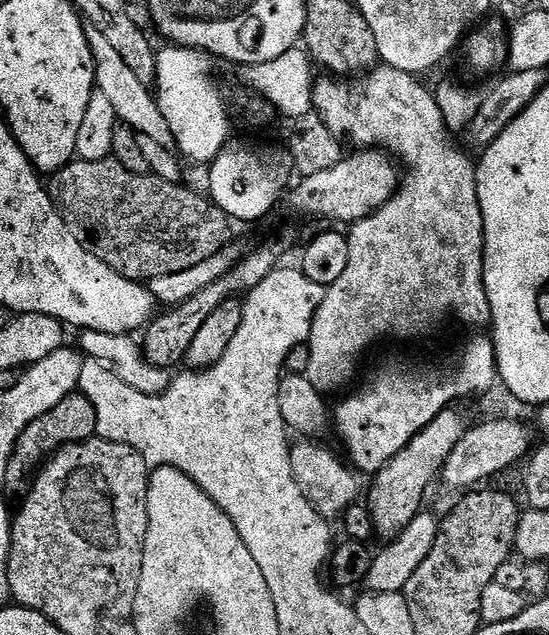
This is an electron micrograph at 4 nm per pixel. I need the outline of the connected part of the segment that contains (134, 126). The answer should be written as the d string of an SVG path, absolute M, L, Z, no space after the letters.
M87 27L86 37L94 59L96 91L105 94L109 98L112 107L116 110L119 121L134 132L140 135L148 135L156 142L160 142L160 146L173 149L175 143L172 126L168 126L168 118L164 118L164 114L160 110L151 89L140 82L140 78L136 78L136 74L132 74L131 68L124 63L124 58L120 58L120 53L108 43L108 38L104 38L104 34L100 34L100 30Z

